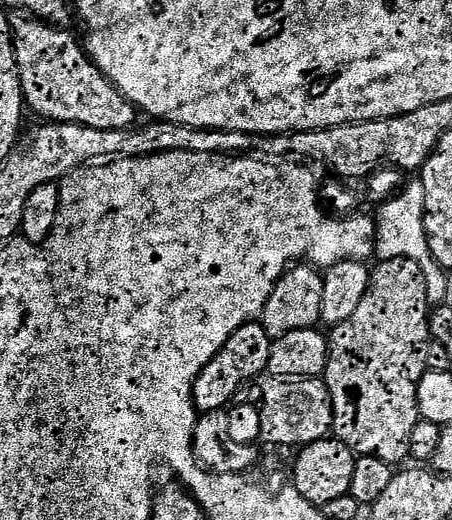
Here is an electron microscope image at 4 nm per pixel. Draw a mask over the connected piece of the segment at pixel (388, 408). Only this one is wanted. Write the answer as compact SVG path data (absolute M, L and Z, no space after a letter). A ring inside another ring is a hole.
M392 258L375 263L370 274L370 285L360 306L356 306L352 318L333 325L328 339L330 357L324 379L332 398L333 435L358 456L375 456L389 464L401 465L401 460L405 461L410 455L412 426L416 426L420 419L418 383L428 371L426 359L432 343L426 283L420 266L408 258Z

